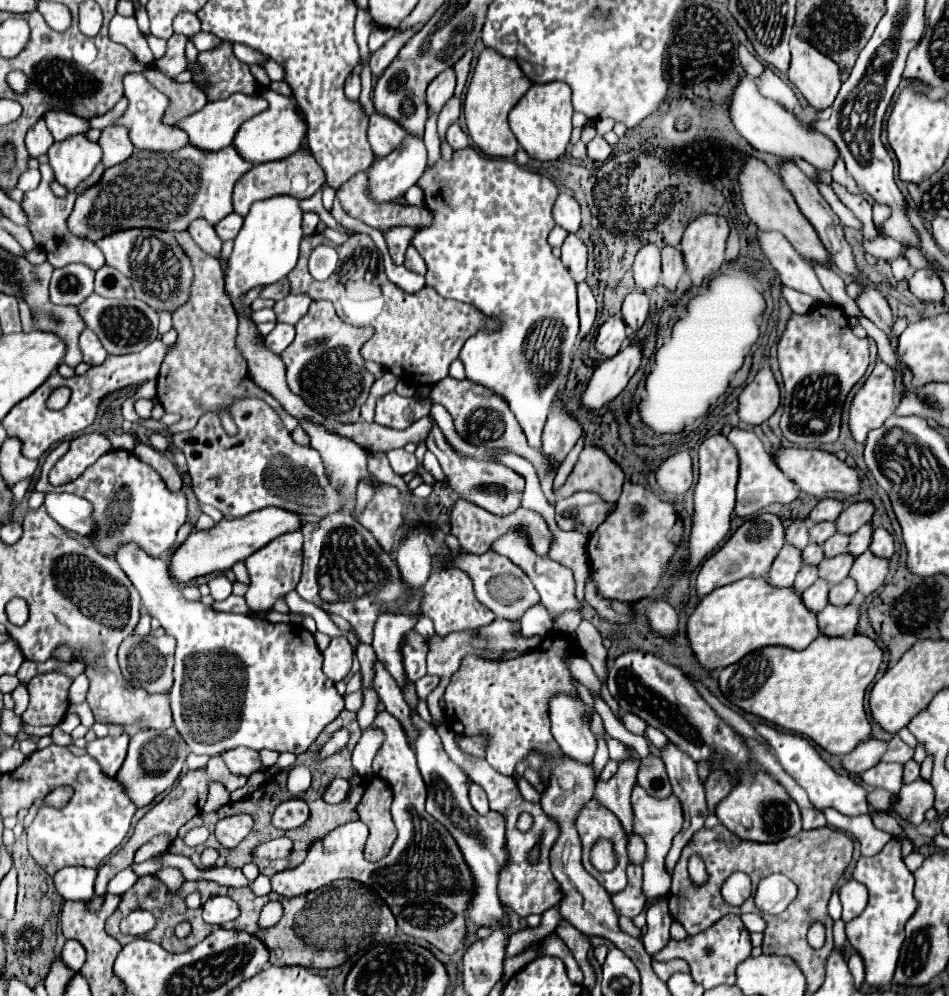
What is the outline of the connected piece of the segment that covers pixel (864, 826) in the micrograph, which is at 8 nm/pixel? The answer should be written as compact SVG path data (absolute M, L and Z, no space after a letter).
M824 809L824 815L826 815L826 821L828 821L830 827L846 831L854 839L860 841L864 857L876 855L882 849L882 845L886 845L890 841L890 833L876 829L872 819L870 819L870 815L848 817L848 815L838 813L836 809Z

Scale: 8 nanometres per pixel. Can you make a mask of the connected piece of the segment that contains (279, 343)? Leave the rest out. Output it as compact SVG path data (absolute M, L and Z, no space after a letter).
M276 323L272 333L266 337L268 349L272 349L276 355L280 355L294 339L294 325L288 323Z

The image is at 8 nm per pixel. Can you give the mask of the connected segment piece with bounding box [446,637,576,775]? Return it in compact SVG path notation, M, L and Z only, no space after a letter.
M552 639L550 645L540 647L532 653L526 653L518 659L506 661L506 663L494 663L476 655L468 655L464 657L460 669L454 673L448 689L446 689L446 719L452 725L452 729L456 733L462 735L486 735L490 739L488 747L486 747L486 761L500 773L504 775L512 775L514 767L518 761L524 761L528 757L530 751L538 749L542 751L548 759L550 757L558 757L562 751L556 745L552 733L550 733L550 721L548 721L548 701L552 695L556 693L576 693L574 685L572 685L572 673L568 671L566 663L564 663L564 653L570 651L570 641L566 639Z

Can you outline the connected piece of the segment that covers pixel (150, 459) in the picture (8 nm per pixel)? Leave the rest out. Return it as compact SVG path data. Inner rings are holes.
M140 443L140 445L134 449L134 455L140 457L144 463L152 465L152 467L160 473L160 477L164 479L164 483L166 483L172 491L180 491L180 489L182 489L182 475L178 473L176 465L174 465L168 457L164 457L160 451L152 449L150 445Z

